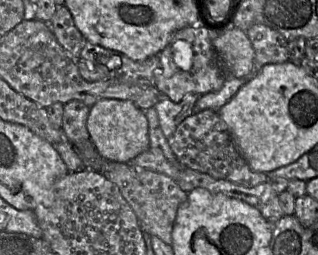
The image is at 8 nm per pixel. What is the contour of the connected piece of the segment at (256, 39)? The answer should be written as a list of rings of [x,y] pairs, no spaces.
[[[255,24],[246,31],[246,34],[255,51],[254,72],[259,72],[267,64],[289,61],[289,40],[278,31],[263,24]]]

